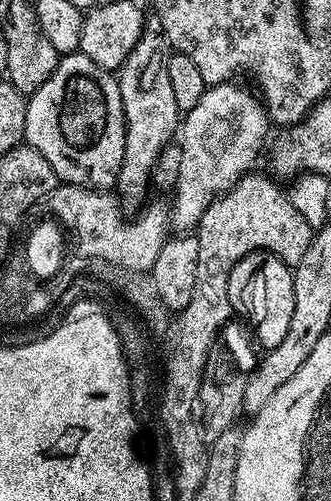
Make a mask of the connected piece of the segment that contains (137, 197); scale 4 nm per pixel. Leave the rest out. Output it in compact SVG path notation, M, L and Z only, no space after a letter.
M150 20L147 21L140 40L136 40L136 48L116 71L126 121L124 160L120 164L116 193L121 205L130 212L137 211L147 201L146 193L151 193L152 190L150 177L156 164L156 156L160 156L164 147L175 141L180 130L180 111L168 77L171 53L170 43L166 40L162 26L156 20Z

